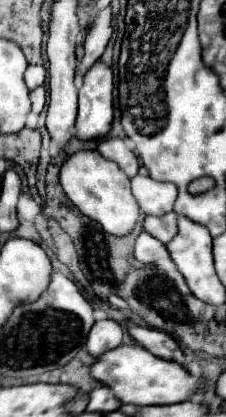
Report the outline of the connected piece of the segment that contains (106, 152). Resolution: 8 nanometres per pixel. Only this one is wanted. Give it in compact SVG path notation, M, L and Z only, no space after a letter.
M105 139L99 143L97 151L105 157L105 159L113 159L129 177L137 175L139 171L139 159L137 155L129 149L127 141L123 139Z

